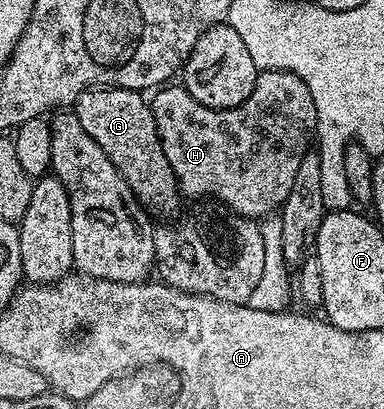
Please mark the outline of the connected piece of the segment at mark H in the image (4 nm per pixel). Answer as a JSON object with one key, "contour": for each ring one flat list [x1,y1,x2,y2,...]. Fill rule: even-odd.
{"contour":[[260,71,249,98,233,109,203,106,175,82,160,87,149,103,165,158,173,166,184,197,218,200,237,214,252,218,266,217,281,208,292,189,297,166,309,151,307,143,312,143,317,118,313,94,297,74]]}

